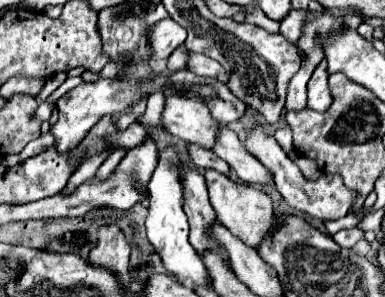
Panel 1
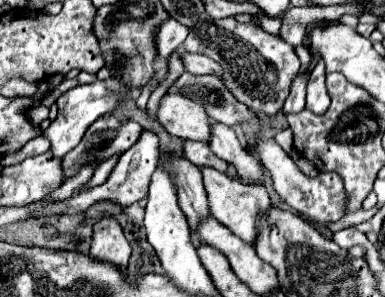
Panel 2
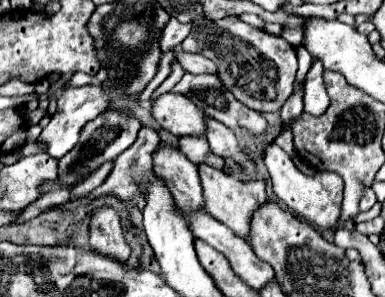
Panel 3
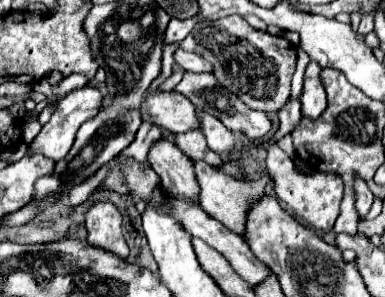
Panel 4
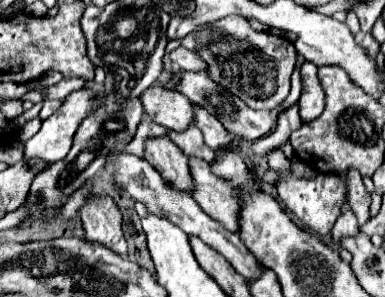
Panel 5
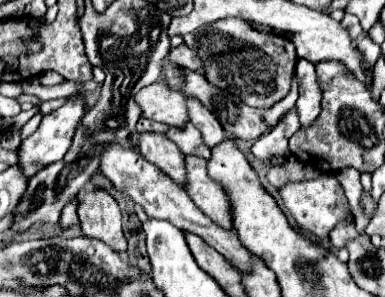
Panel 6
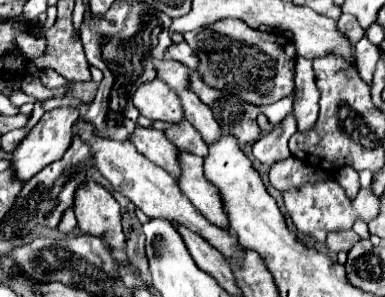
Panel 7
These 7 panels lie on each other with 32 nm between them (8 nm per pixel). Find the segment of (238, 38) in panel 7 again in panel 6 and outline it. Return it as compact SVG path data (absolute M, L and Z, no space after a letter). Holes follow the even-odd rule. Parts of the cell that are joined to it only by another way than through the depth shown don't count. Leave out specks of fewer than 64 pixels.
M226 18L184 36L184 44L198 52L204 62L204 74L212 84L228 88L228 92L242 98L248 106L272 108L290 92L298 56L292 40L286 36L258 32L242 18Z

